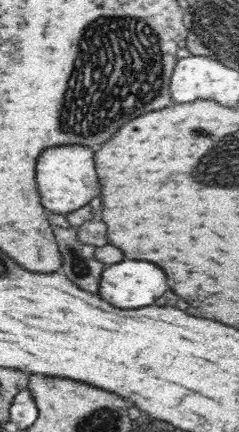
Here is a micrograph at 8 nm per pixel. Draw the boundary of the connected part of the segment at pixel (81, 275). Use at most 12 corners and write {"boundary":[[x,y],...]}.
{"boundary":[[53,226],[62,256],[57,271],[82,291],[98,295],[105,264],[76,228]]}

